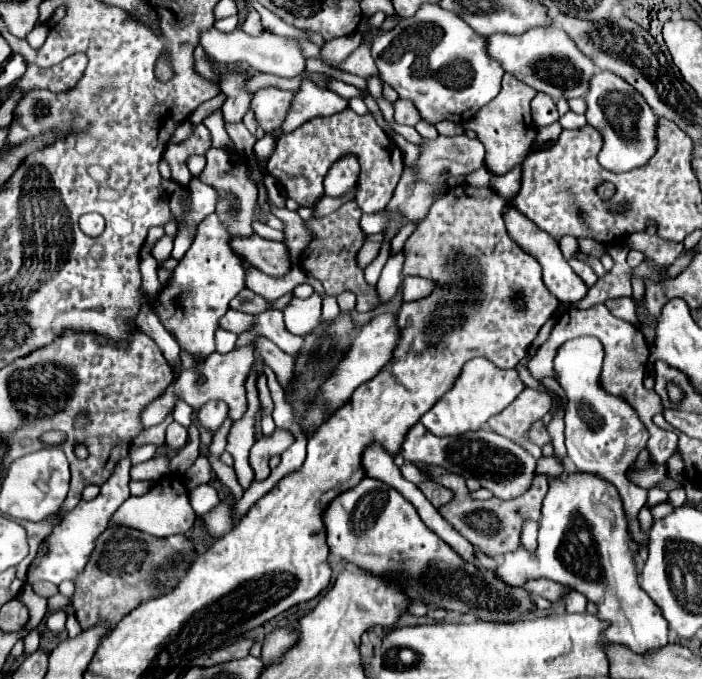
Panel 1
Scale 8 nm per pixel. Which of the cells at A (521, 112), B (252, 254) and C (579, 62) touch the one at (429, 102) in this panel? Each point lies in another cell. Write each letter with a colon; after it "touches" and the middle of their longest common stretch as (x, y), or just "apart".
A: touches (490, 101)
B: apart
C: touches (492, 58)

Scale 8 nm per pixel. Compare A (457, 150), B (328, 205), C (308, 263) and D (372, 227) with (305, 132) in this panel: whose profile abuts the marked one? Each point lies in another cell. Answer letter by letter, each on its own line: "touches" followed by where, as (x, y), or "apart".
A: touches (394, 189)
B: touches (319, 200)
C: touches (358, 206)
D: touches (373, 213)

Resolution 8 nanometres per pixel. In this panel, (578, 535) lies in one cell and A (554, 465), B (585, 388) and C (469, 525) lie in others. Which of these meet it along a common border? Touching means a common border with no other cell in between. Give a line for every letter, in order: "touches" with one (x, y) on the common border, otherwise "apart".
A: touches (559, 477)
B: touches (621, 501)
C: touches (543, 500)

